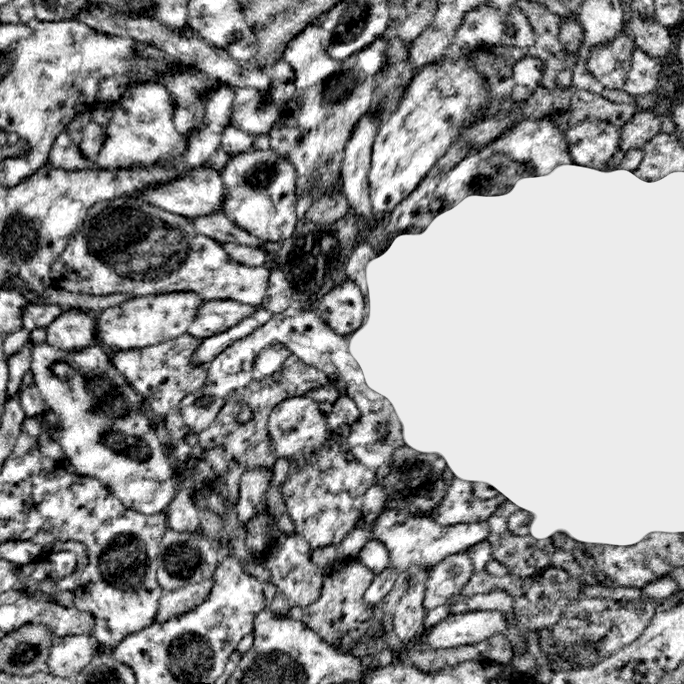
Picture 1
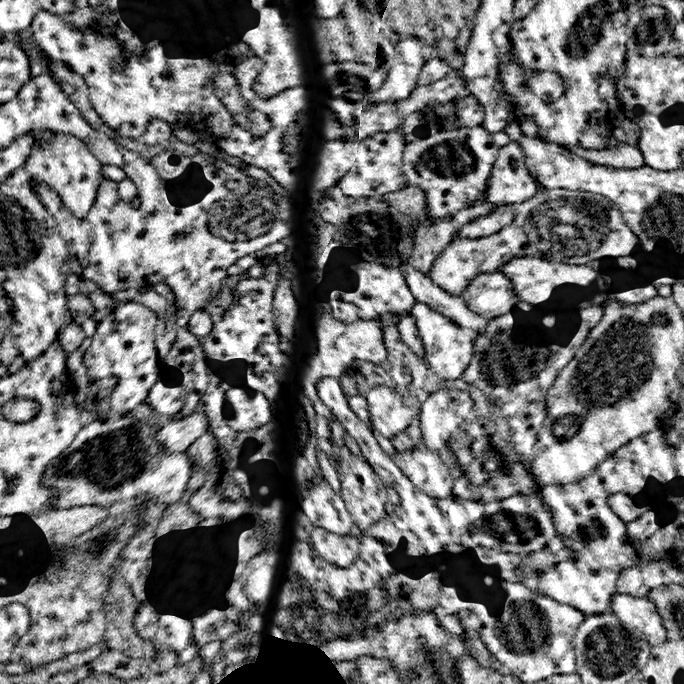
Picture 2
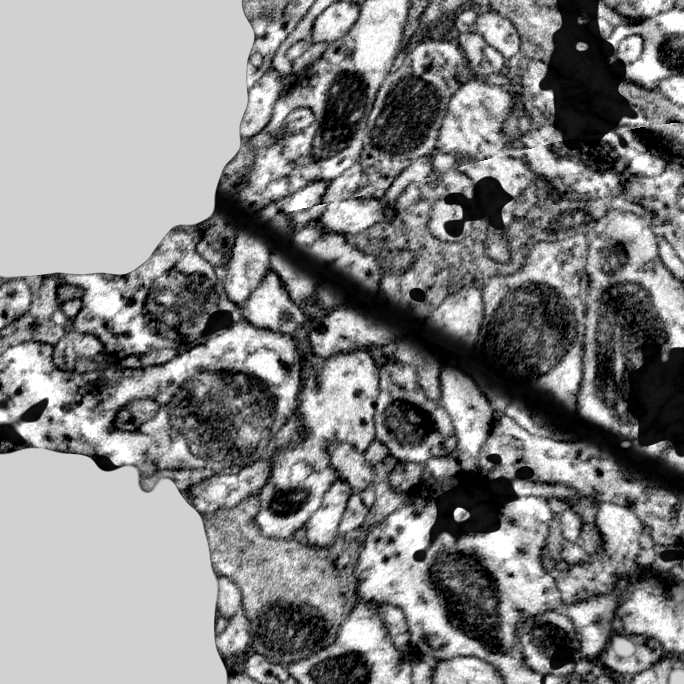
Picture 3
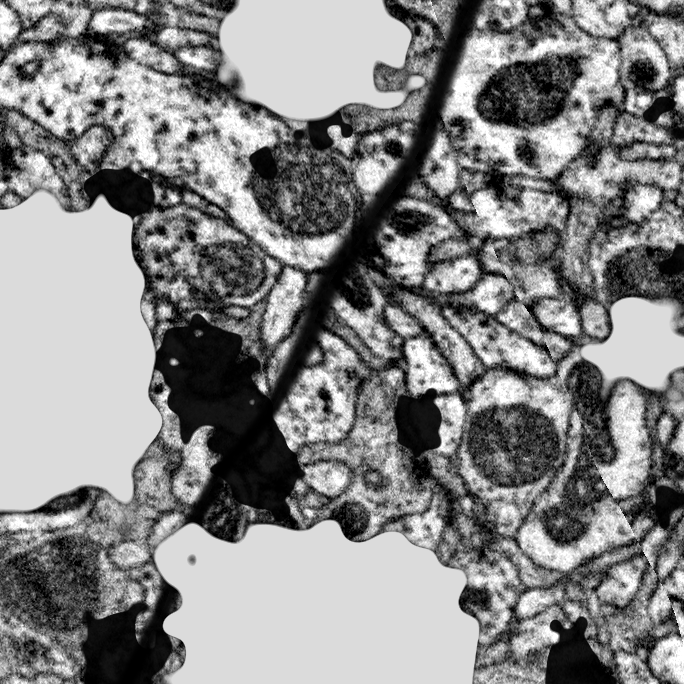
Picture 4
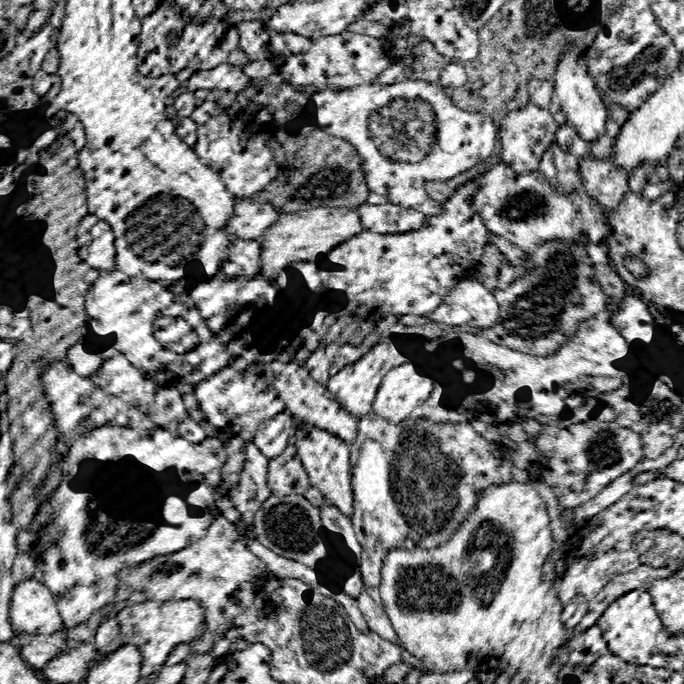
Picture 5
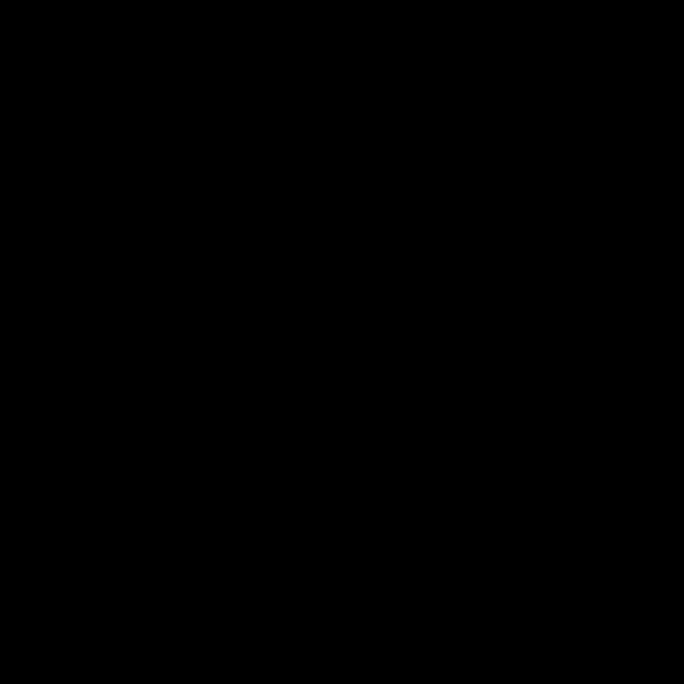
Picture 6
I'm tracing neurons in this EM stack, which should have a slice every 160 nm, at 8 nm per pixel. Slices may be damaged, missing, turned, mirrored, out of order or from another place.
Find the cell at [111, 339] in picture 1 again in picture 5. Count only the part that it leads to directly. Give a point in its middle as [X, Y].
[328, 464]

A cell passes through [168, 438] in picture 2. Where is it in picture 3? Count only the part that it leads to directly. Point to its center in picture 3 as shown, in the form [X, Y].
[254, 113]

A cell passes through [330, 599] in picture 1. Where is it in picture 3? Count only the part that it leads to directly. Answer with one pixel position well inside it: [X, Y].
[505, 38]

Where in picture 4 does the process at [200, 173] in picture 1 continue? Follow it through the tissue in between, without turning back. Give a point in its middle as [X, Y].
[451, 277]

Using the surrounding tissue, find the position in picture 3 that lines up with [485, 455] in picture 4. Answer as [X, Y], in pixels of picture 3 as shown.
[512, 309]

